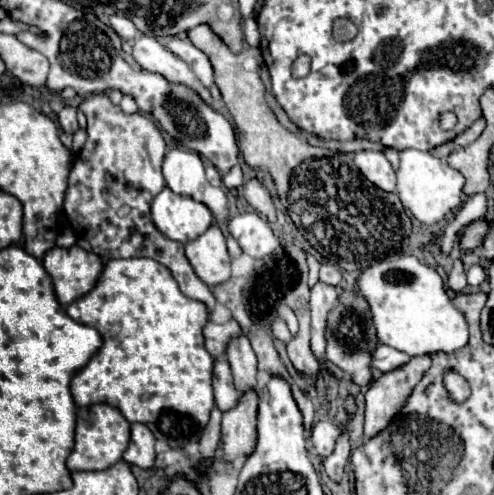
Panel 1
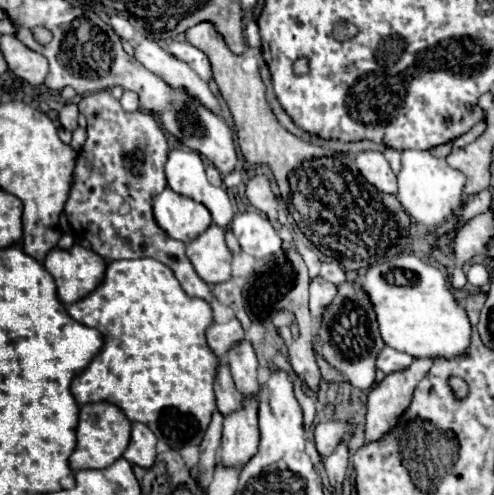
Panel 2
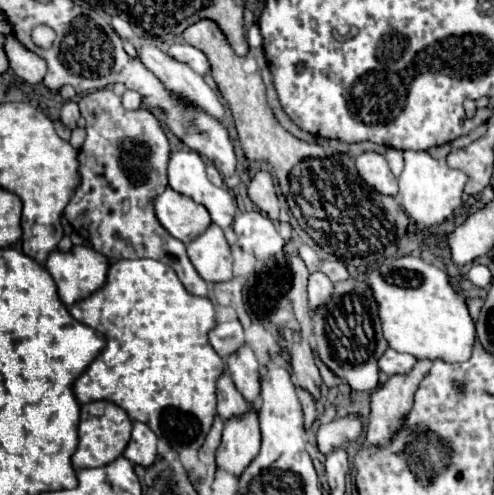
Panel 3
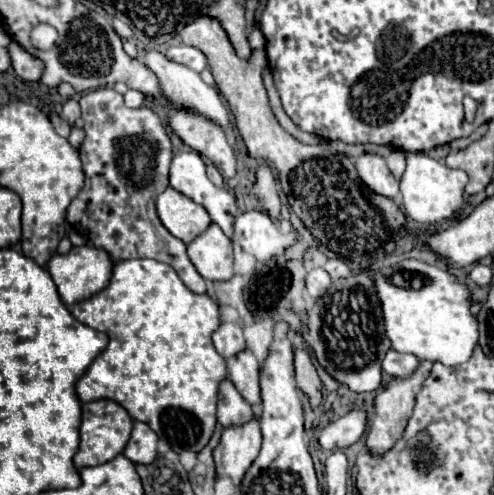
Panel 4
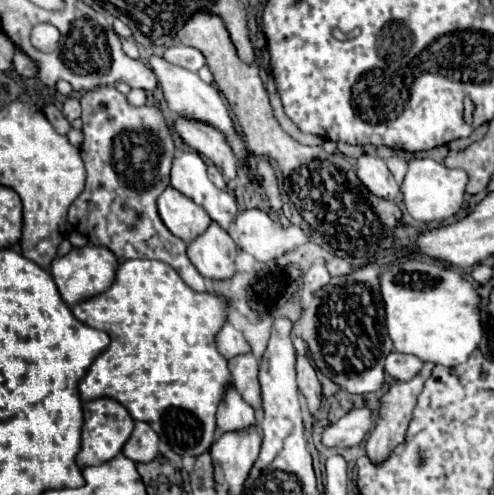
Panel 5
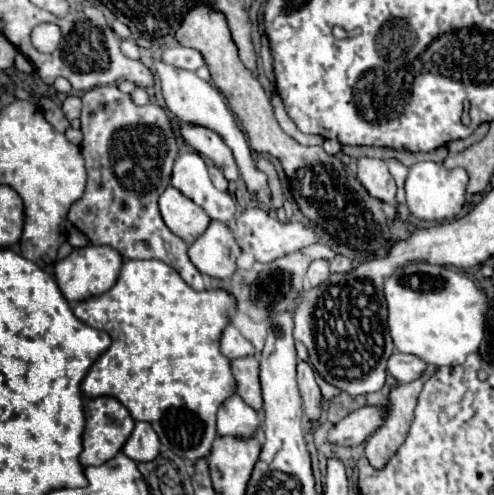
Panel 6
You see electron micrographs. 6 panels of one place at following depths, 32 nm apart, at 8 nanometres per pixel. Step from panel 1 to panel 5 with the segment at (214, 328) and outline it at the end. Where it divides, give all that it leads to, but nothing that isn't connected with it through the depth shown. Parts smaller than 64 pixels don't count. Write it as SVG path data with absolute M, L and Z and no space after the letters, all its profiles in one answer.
M226 322L226 324L220 328L220 332L216 334L216 346L218 346L218 352L220 352L224 358L232 358L232 356L250 352L250 346L248 346L248 342L244 340L242 332L236 330L230 322Z

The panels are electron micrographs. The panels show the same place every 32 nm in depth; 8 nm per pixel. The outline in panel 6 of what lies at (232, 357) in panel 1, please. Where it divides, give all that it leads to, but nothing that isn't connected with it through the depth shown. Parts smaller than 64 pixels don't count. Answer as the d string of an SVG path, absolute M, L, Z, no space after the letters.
M254 356L234 358L230 362L236 380L236 392L254 410L262 410L262 392L258 382L258 360Z

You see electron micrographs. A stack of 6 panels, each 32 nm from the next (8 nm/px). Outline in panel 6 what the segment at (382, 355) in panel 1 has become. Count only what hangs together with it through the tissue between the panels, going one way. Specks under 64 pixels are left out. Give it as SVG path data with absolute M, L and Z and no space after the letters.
M394 352L390 358L388 358L388 366L386 370L402 384L406 382L412 382L416 380L416 376L420 376L420 372L424 372L426 368L426 362L420 360L418 356L412 356L412 354L400 354L400 352Z

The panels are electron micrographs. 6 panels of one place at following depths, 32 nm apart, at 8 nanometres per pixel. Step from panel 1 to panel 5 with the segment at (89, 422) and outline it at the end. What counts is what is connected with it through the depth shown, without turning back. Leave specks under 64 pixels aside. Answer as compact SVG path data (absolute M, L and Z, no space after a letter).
M98 398L84 402L84 426L82 426L82 448L76 456L76 464L80 468L98 466L112 460L116 454L122 452L126 440L130 438L134 428L134 420L128 410L112 398Z

